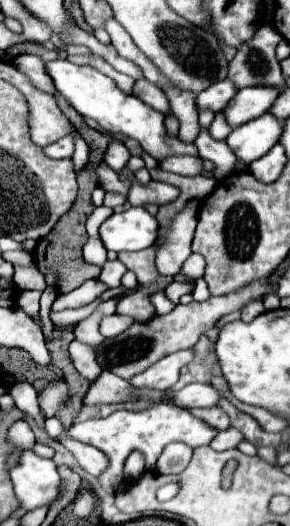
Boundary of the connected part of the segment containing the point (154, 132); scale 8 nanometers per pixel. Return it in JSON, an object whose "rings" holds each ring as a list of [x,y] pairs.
{"rings":[[[49,61],[47,63],[47,73],[51,75],[57,91],[79,111],[83,117],[97,121],[109,135],[119,135],[123,133],[125,137],[131,137],[139,141],[145,153],[155,157],[157,161],[163,161],[171,155],[193,155],[199,157],[195,143],[185,143],[179,137],[173,137],[165,129],[165,115],[157,113],[153,107],[143,103],[135,95],[127,95],[117,85],[99,73],[97,69],[89,65],[73,65],[71,61]]]}

